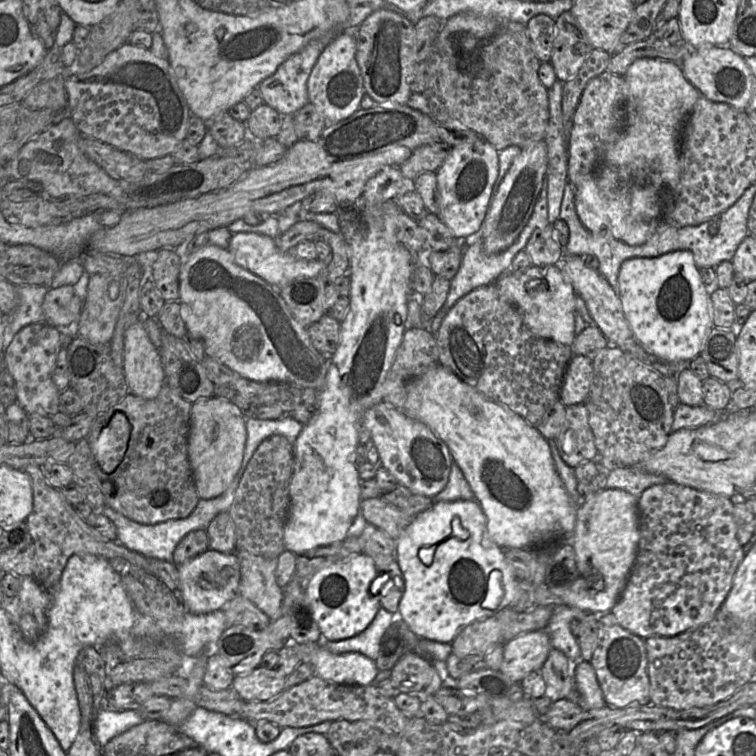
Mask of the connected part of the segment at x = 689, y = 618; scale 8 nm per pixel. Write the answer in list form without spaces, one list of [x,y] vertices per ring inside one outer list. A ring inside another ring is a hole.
[[[668,481],[647,488],[637,504],[641,529],[637,557],[627,583],[610,612],[624,629],[644,640],[676,636],[708,623],[725,601],[744,557],[736,537],[733,503],[726,496]]]

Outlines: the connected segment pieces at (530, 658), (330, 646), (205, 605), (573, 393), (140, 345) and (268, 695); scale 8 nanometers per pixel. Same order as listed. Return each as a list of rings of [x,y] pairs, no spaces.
[[[545,630],[519,635],[503,643],[500,671],[512,681],[520,681],[529,673],[540,670],[553,649]]]
[[[380,607],[371,624],[361,633],[339,641],[321,641],[321,645],[334,654],[358,652],[375,661],[379,655],[381,639],[393,623],[393,614]]]
[[[213,549],[177,566],[179,572],[179,597],[189,612],[207,614],[224,609],[239,595],[240,561],[236,553],[221,553]]]
[[[573,355],[567,365],[559,400],[566,406],[585,402],[593,379],[593,363],[582,355]]]
[[[142,318],[125,331],[123,370],[129,392],[141,398],[155,398],[165,384],[159,350],[150,340]]]
[[[259,666],[251,672],[235,676],[232,688],[244,701],[267,701],[286,689],[286,678],[277,669]]]

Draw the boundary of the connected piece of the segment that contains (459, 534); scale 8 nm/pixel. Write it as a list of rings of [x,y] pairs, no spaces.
[[[474,500],[441,501],[432,504],[428,509],[414,517],[404,533],[396,541],[396,561],[403,575],[404,591],[399,602],[399,614],[409,629],[421,639],[429,639],[440,643],[452,643],[457,634],[471,623],[495,616],[497,612],[508,608],[519,598],[519,581],[507,562],[503,549],[496,545],[490,538],[487,529],[486,516]]]

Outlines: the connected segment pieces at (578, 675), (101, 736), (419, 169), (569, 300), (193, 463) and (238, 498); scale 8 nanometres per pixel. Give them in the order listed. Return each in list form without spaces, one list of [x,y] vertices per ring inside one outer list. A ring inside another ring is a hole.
[[[578,661],[574,671],[574,681],[579,694],[579,705],[584,711],[606,706],[602,690],[590,662]]]
[[[102,709],[93,719],[93,733],[101,746],[105,746],[117,735],[144,721],[139,710]]]
[[[435,142],[418,147],[412,155],[399,166],[404,177],[414,180],[424,172],[436,172],[445,162],[452,146]]]
[[[560,264],[531,265],[524,272],[507,271],[494,284],[520,311],[525,326],[535,335],[572,346],[575,339],[575,299],[577,294]]]
[[[212,396],[192,404],[188,460],[200,499],[216,498],[228,489],[242,465],[246,440],[246,418],[232,401]]]
[[[283,435],[265,439],[251,457],[228,512],[236,526],[236,551],[277,559],[285,550],[284,529],[289,518],[294,443]]]

